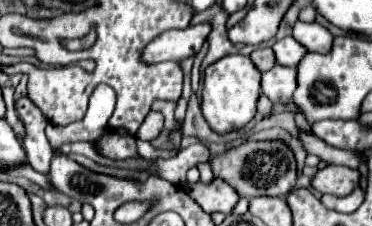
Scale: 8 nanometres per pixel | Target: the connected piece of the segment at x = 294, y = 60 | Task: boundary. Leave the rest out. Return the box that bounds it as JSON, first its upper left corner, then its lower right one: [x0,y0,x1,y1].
[272,37,308,67]

